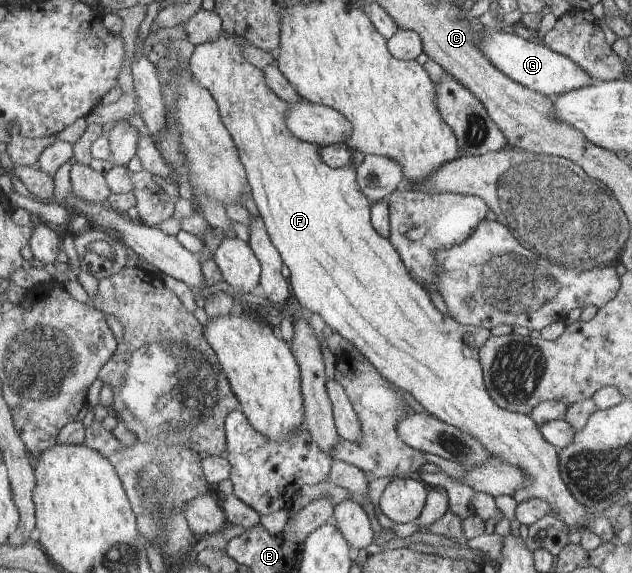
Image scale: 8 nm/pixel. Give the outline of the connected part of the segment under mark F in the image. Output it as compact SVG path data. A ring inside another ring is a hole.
M225 33L215 42L197 46L190 68L196 81L213 94L223 123L239 148L241 162L249 176L252 197L271 241L290 271L290 285L300 306L319 314L327 327L351 343L388 382L411 394L425 411L465 434L475 436L498 459L497 462L519 466L529 476L529 484L513 494L512 499L517 505L532 499L545 500L551 504L552 514L565 526L573 529L589 524L589 530L595 532L601 543L611 542L616 536L611 524L605 518L593 518L594 512L579 504L570 494L563 482L560 454L545 439L537 422L531 415L503 409L491 396L480 362L480 349L492 338L489 329L463 326L435 308L425 288L421 288L411 276L394 244L375 230L372 203L359 188L357 168L353 164L343 169L328 166L319 154L318 145L291 134L285 124L289 103L267 86L265 74L245 58L243 42L235 37Z

